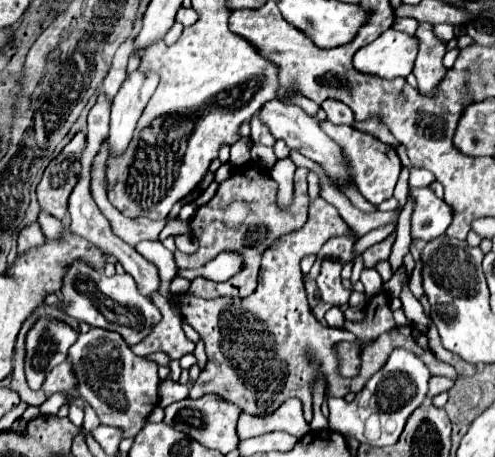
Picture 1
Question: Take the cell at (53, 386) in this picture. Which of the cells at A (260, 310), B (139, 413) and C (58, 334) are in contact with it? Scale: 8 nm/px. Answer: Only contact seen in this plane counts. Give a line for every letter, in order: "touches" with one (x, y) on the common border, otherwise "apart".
A: apart
B: touches (74, 373)
C: touches (51, 370)

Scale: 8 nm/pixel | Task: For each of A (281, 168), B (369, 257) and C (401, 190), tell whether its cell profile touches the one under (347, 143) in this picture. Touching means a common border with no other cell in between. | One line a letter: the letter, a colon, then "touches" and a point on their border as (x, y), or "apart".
A: apart
B: apart
C: touches (396, 181)

